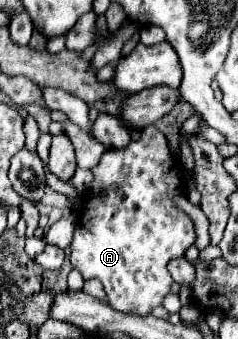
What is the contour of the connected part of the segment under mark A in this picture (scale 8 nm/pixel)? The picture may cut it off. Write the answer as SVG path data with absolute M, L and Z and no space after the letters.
M149 126L141 132L139 140L131 140L127 148L107 150L99 164L93 168L93 186L83 196L83 210L77 222L77 230L71 242L71 264L81 272L85 280L97 278L111 302L111 308L125 314L147 316L155 306L163 302L169 294L169 286L173 284L167 262L173 258L181 258L185 250L195 242L195 228L189 216L181 214L173 208L173 196L183 192L183 184L179 178L181 166L169 154L165 136Z

